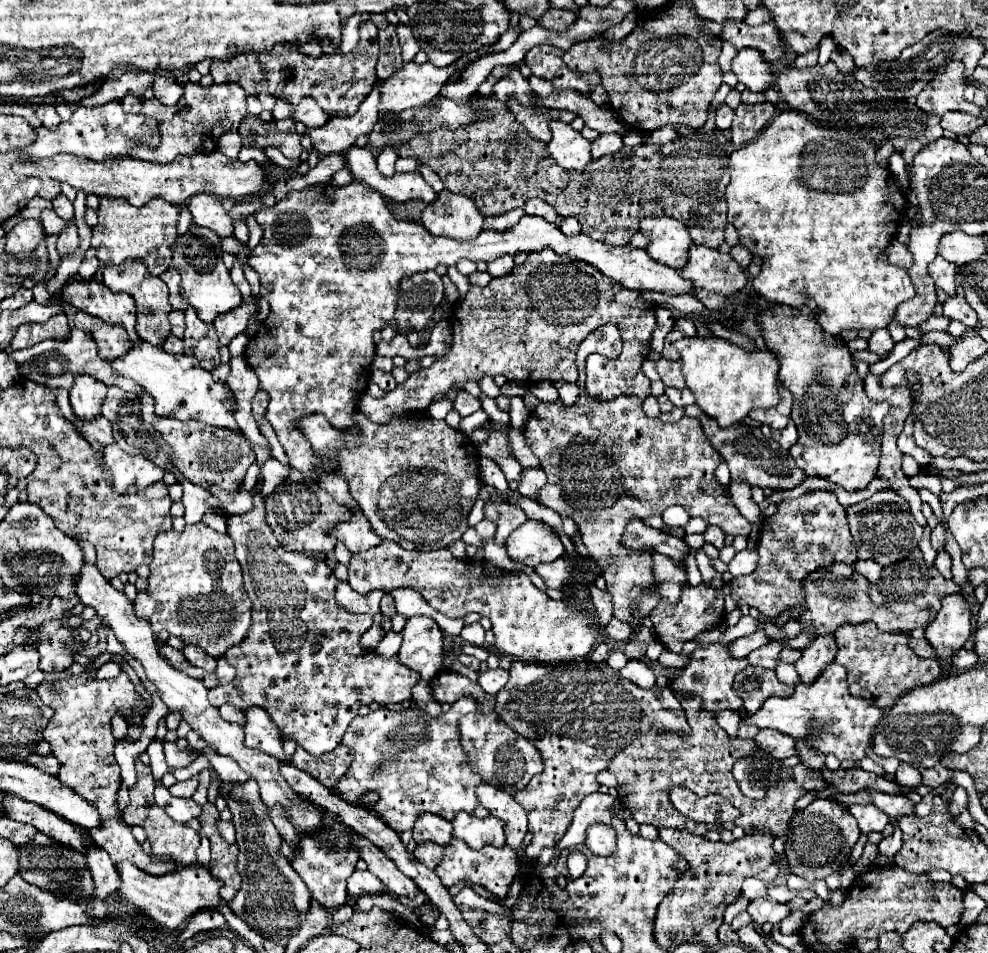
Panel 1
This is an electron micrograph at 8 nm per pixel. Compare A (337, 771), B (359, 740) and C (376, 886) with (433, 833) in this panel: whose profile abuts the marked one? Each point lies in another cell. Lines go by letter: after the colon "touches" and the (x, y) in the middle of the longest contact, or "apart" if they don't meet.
A: apart
B: touches (432, 814)
C: apart

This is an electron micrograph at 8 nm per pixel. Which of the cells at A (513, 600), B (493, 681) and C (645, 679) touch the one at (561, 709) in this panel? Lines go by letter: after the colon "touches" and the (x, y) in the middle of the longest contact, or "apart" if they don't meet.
A: touches (549, 664)
B: touches (505, 684)
C: touches (635, 683)

